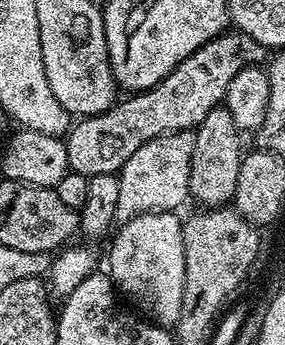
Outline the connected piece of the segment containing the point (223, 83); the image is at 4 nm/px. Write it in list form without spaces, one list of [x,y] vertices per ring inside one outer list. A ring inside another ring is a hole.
[[[225,32],[218,35],[214,40],[202,44],[182,64],[178,64],[172,71],[161,80],[157,86],[149,90],[141,90],[133,93],[123,102],[117,101],[106,112],[90,114],[79,119],[80,122],[71,127],[66,135],[64,147],[68,157],[68,169],[73,174],[85,174],[88,178],[102,176],[103,174],[116,174],[150,140],[154,140],[163,134],[173,134],[179,130],[195,131],[196,127],[206,120],[206,116],[215,106],[221,105],[230,86],[230,80],[238,76],[248,66],[260,66],[266,58],[266,47],[255,42],[250,36],[239,32]]]

